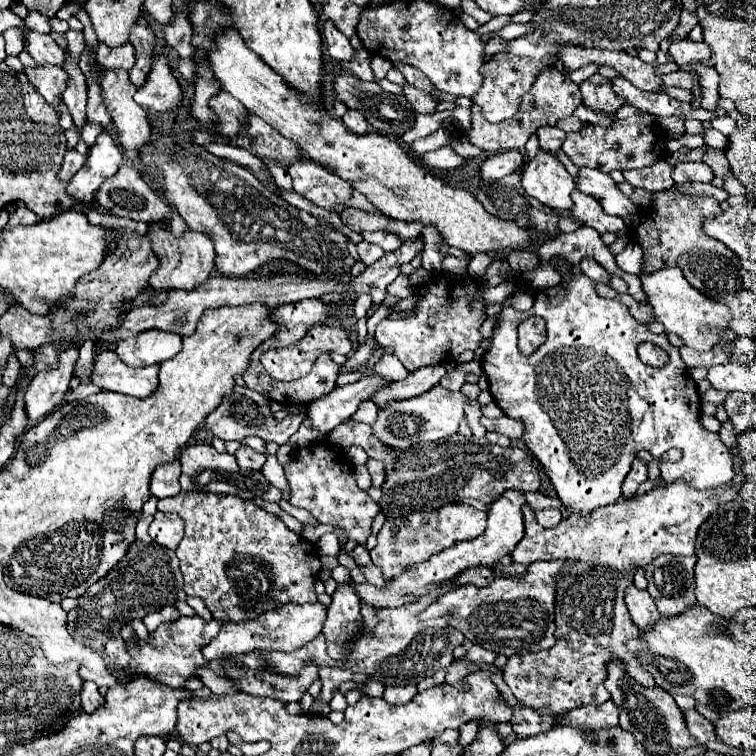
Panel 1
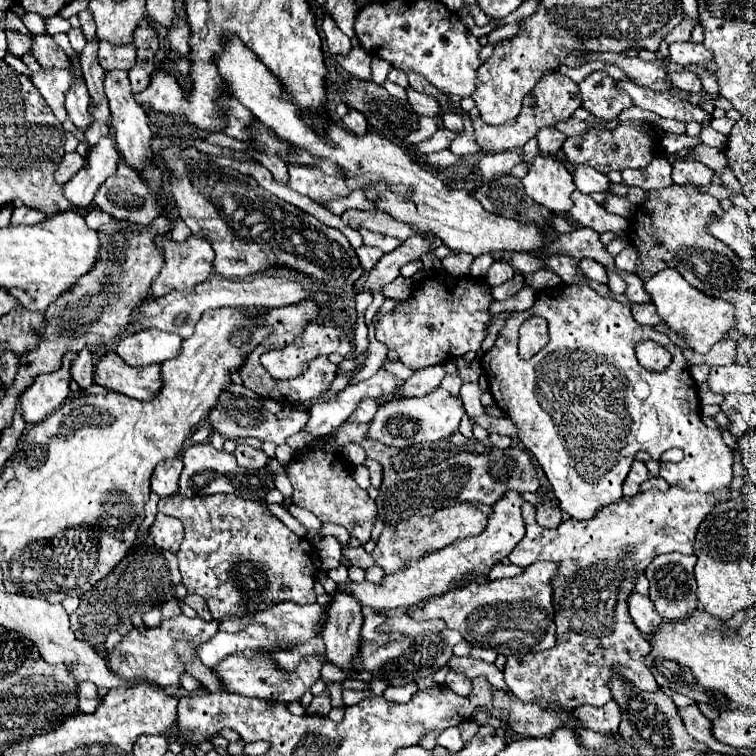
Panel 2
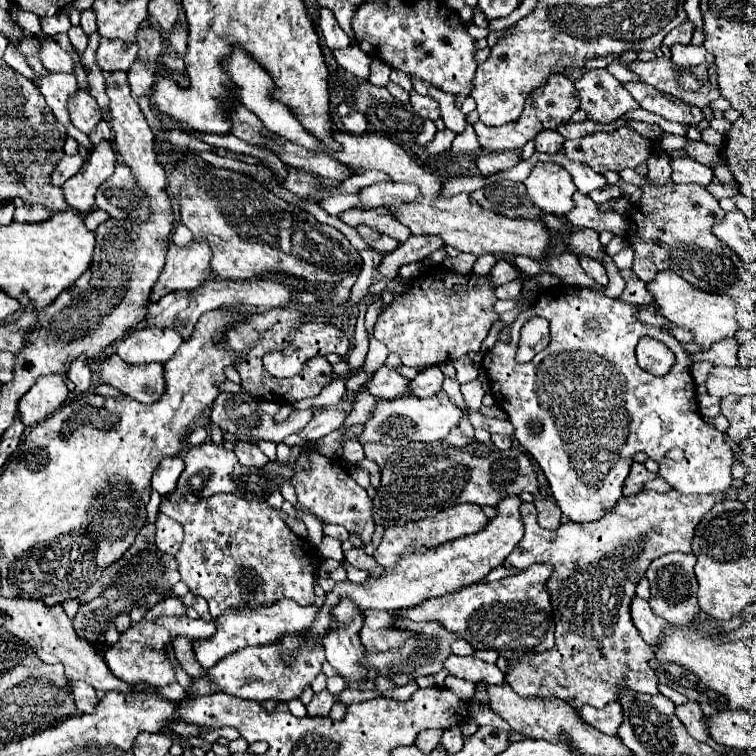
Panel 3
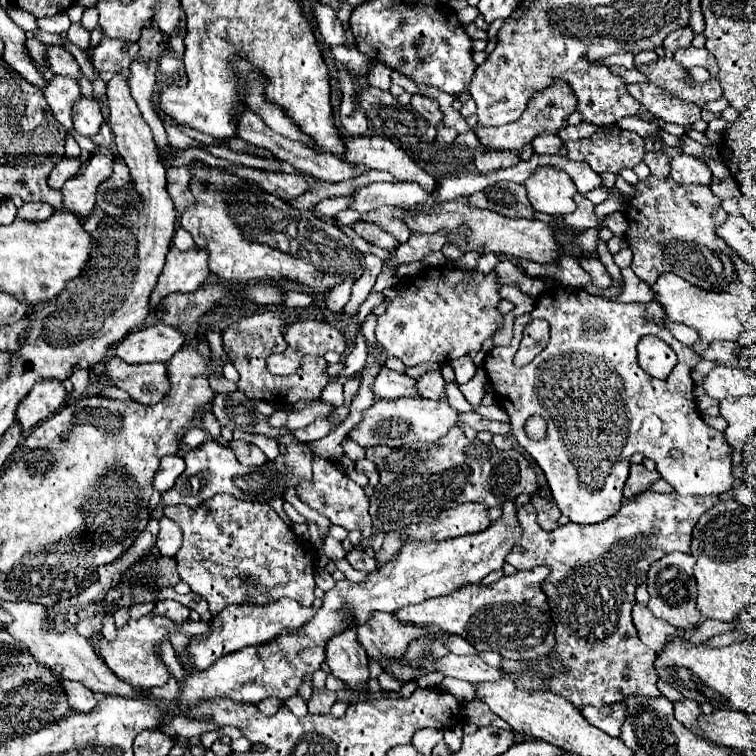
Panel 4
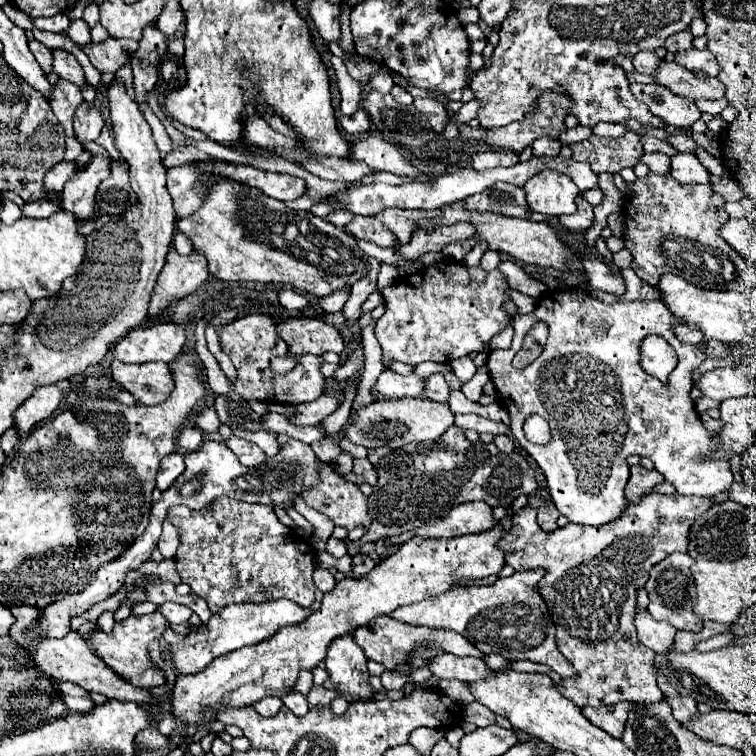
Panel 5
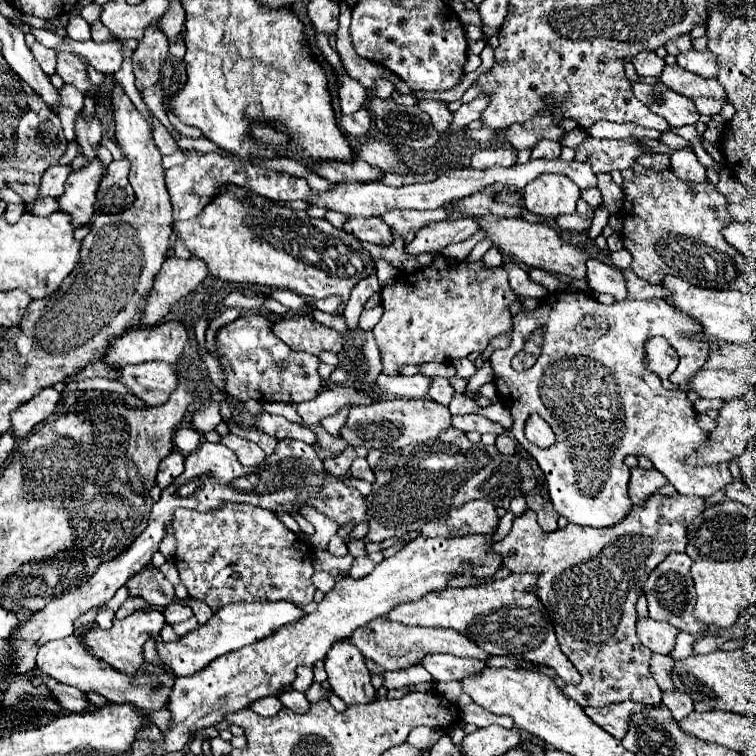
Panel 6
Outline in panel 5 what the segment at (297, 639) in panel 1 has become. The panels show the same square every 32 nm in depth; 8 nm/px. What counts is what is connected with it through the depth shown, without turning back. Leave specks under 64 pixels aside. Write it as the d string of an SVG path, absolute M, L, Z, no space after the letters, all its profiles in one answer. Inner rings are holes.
M276 600L276 602L262 602L262 604L228 604L218 614L214 614L204 628L198 632L188 634L180 644L170 644L172 664L178 674L194 674L204 670L214 658L234 652L238 648L258 644L270 636L274 636L282 626L298 624L312 612L308 608L298 606L292 600Z

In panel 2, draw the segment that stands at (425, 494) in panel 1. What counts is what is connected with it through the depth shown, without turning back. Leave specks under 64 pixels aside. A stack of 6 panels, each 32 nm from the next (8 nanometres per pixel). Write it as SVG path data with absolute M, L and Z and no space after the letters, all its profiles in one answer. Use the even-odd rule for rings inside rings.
M342 424L336 430L336 442L346 446L348 442L360 442L366 456L380 462L382 484L376 498L376 508L384 524L398 524L412 516L432 516L436 510L460 504L460 502L480 502L492 506L506 492L536 492L538 476L536 466L528 452L520 448L500 450L488 440L480 442L476 438L466 438L458 430L446 440L434 444L410 444L406 448L384 446L376 440L366 438L368 424Z

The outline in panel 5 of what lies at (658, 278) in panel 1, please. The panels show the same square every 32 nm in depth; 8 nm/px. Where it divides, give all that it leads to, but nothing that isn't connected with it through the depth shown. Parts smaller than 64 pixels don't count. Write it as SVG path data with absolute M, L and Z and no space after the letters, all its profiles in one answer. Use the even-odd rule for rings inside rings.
M672 274L662 276L658 288L662 292L662 300L668 304L672 314L686 320L688 324L700 328L706 340L720 340L720 342L728 342L728 344L744 344L752 338L750 326L746 326L740 318L740 300L742 300L740 292L704 290L704 288L698 288L698 286L686 282L684 278L672 276Z

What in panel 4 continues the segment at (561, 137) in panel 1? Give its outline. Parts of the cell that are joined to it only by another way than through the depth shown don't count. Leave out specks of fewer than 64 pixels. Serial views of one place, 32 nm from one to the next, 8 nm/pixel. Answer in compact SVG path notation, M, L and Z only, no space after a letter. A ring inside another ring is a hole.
M540 134L534 142L532 142L532 148L536 154L558 154L562 146L562 140L554 134Z

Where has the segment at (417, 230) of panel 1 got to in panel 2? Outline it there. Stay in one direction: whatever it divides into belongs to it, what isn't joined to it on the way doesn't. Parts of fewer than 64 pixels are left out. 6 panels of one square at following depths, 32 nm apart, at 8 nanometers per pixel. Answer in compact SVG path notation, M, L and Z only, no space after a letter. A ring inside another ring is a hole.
M374 208L374 210L346 210L346 212L340 214L340 218L354 230L358 230L362 226L362 228L386 234L386 236L394 236L400 242L404 242L406 238L417 234L413 228L394 220L390 214L386 214L380 208Z

